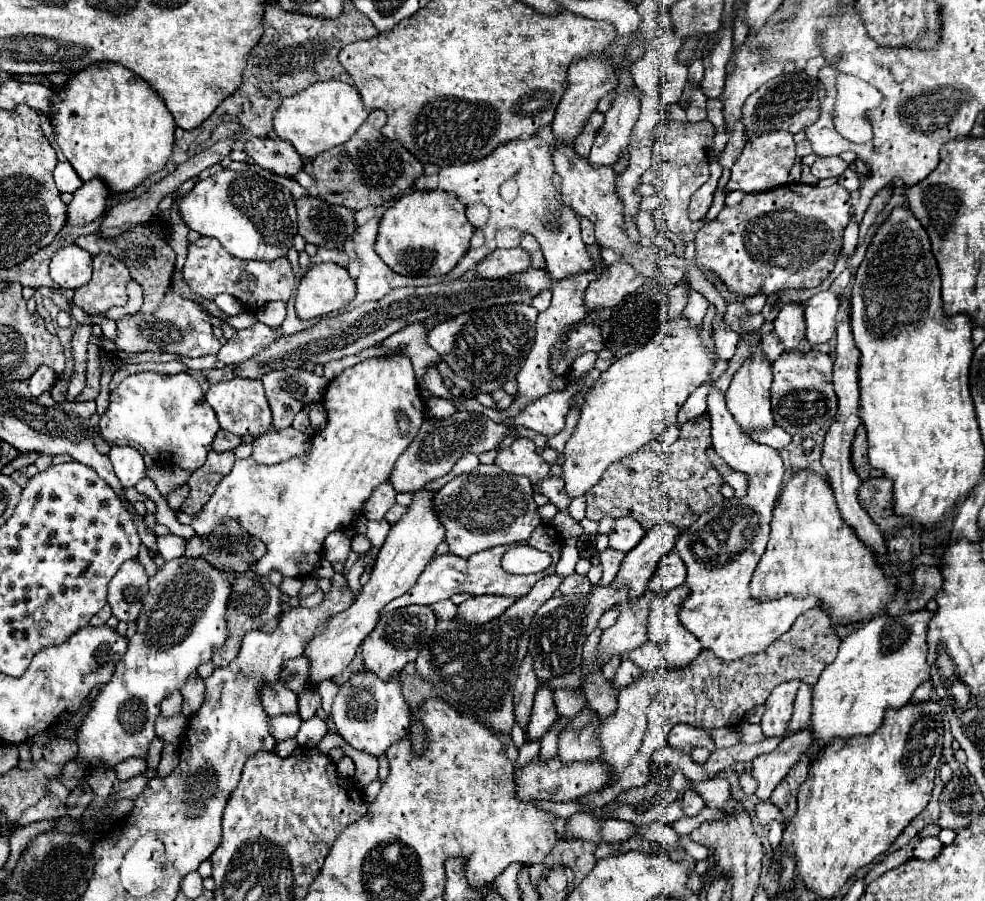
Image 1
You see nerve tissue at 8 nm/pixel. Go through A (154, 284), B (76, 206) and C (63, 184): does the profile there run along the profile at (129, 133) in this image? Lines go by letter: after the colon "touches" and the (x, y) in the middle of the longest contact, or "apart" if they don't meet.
A: apart
B: touches (104, 182)
C: touches (75, 170)

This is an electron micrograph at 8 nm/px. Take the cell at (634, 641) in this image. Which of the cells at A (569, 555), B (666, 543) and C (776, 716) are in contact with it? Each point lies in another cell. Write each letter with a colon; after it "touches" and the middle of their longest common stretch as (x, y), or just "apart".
A: apart
B: touches (638, 595)
C: apart

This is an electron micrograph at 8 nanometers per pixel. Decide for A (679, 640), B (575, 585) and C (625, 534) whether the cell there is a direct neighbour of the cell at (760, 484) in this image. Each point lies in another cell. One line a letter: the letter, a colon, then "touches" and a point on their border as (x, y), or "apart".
A: touches (681, 620)
B: apart
C: apart

